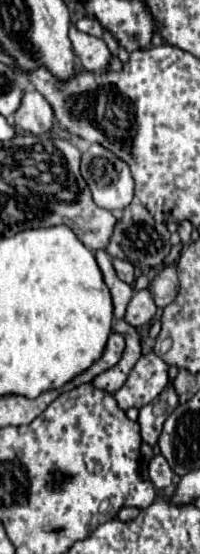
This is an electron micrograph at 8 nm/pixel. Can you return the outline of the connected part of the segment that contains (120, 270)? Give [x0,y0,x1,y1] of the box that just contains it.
[113,259,135,285]

